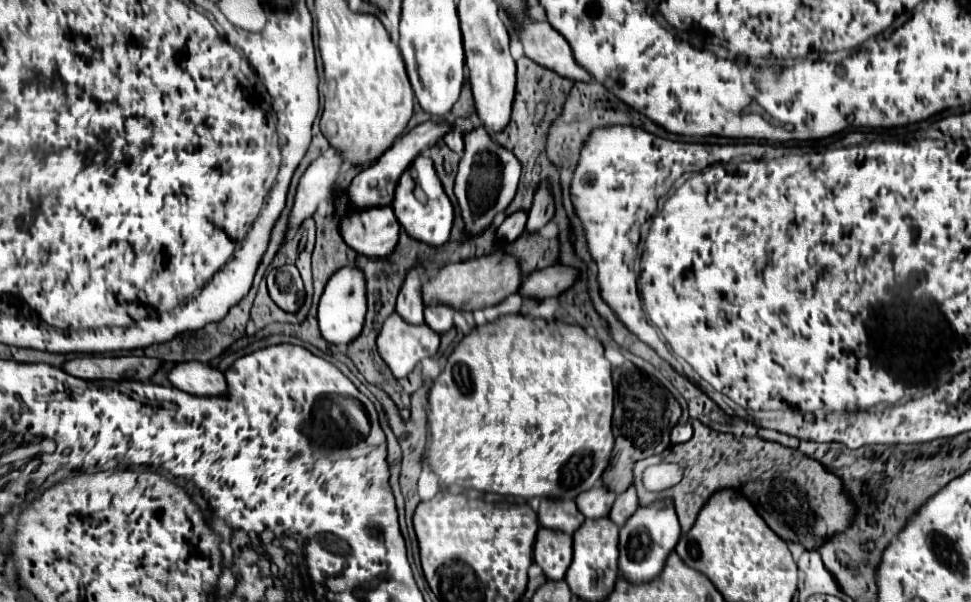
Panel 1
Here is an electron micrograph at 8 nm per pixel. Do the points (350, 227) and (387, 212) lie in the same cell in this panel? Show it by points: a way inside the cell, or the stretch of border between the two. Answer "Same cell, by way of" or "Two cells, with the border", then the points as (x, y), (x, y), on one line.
Same cell, by way of (362, 238)

